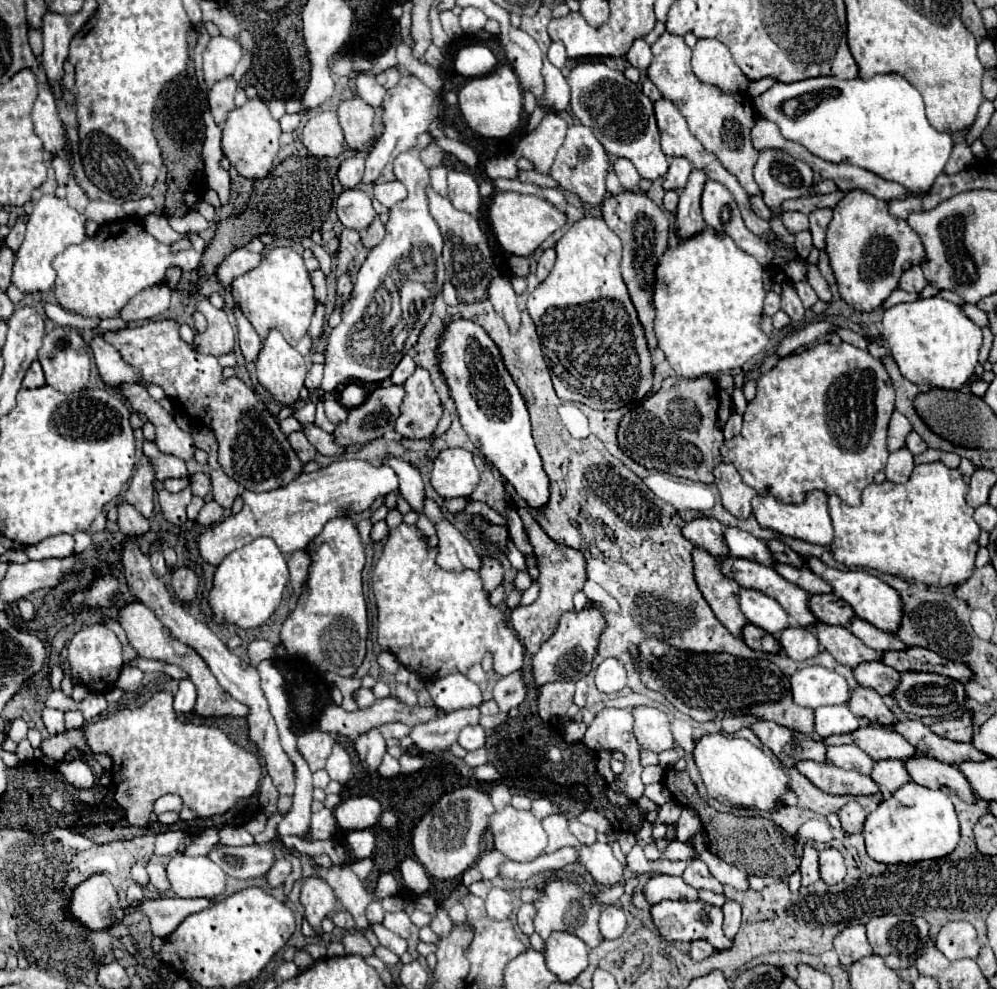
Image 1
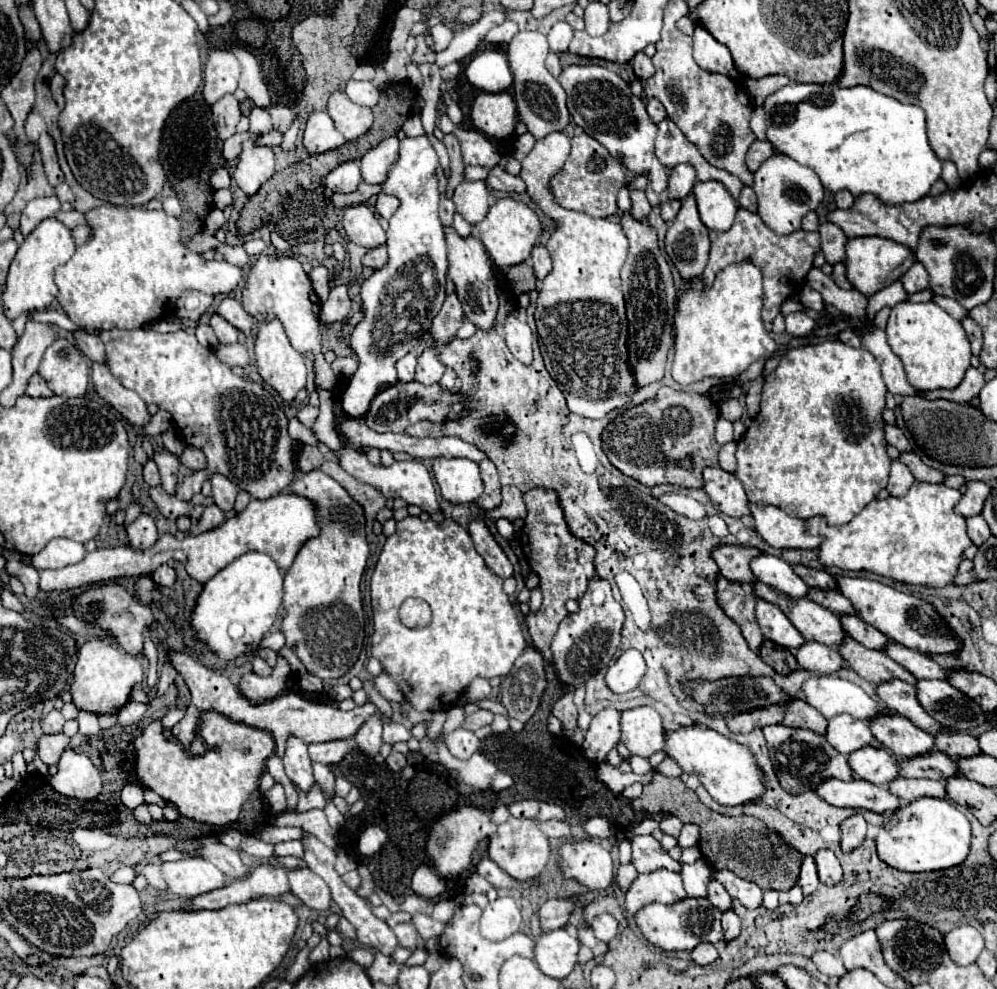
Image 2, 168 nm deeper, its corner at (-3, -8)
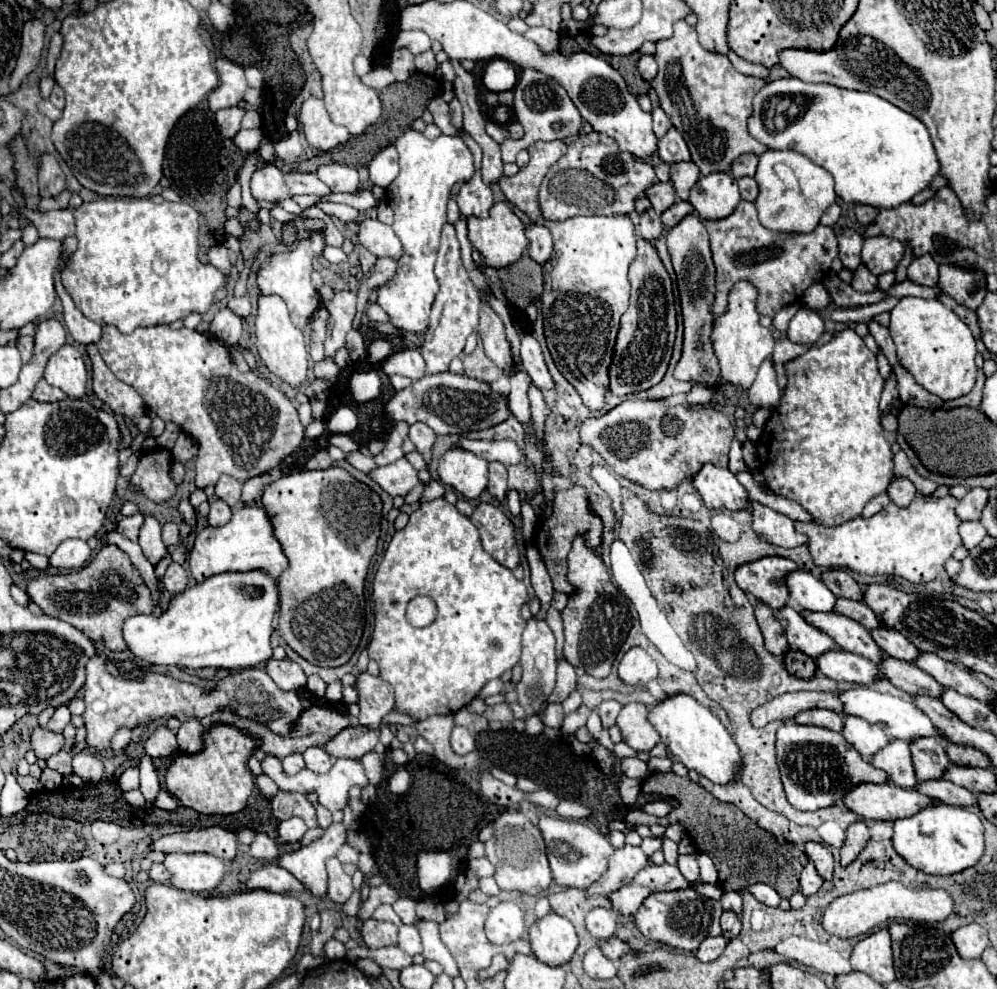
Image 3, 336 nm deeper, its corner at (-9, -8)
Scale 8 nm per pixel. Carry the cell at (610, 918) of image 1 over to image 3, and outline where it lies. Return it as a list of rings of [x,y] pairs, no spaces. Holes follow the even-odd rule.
[[[596,907],[586,915],[586,929],[590,931],[592,937],[596,939],[610,939],[616,933],[616,913],[612,909],[604,909],[604,907]]]

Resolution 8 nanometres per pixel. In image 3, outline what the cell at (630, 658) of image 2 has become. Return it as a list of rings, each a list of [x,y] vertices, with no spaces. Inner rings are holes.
[[[632,647],[622,657],[618,665],[618,675],[624,683],[642,687],[648,681],[658,677],[658,667],[656,667],[656,661],[642,647]]]

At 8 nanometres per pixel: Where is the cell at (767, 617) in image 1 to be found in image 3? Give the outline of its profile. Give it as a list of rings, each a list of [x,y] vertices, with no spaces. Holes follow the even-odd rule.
[[[784,607],[784,609],[776,611],[776,619],[786,629],[786,637],[788,637],[790,647],[806,653],[808,657],[816,659],[828,651],[838,649],[838,645],[834,643],[834,639],[830,635],[826,635],[818,627],[810,625],[802,617],[802,613],[794,611],[792,607]]]

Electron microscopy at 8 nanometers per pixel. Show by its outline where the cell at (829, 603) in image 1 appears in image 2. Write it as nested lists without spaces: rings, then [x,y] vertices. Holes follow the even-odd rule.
[[[840,615],[840,623],[842,623],[842,629],[852,639],[856,639],[858,643],[862,643],[868,649],[882,649],[888,643],[886,635],[882,635],[878,629],[864,623],[858,615]]]

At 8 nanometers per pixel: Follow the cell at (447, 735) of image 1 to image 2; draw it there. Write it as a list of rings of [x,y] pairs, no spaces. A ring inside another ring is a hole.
[[[476,711],[476,713],[470,713],[470,715],[466,715],[466,721],[464,721],[464,729],[468,729],[468,731],[476,731],[476,729],[480,729],[480,727],[484,727],[484,725],[490,725],[492,723],[492,713],[490,711]]]

